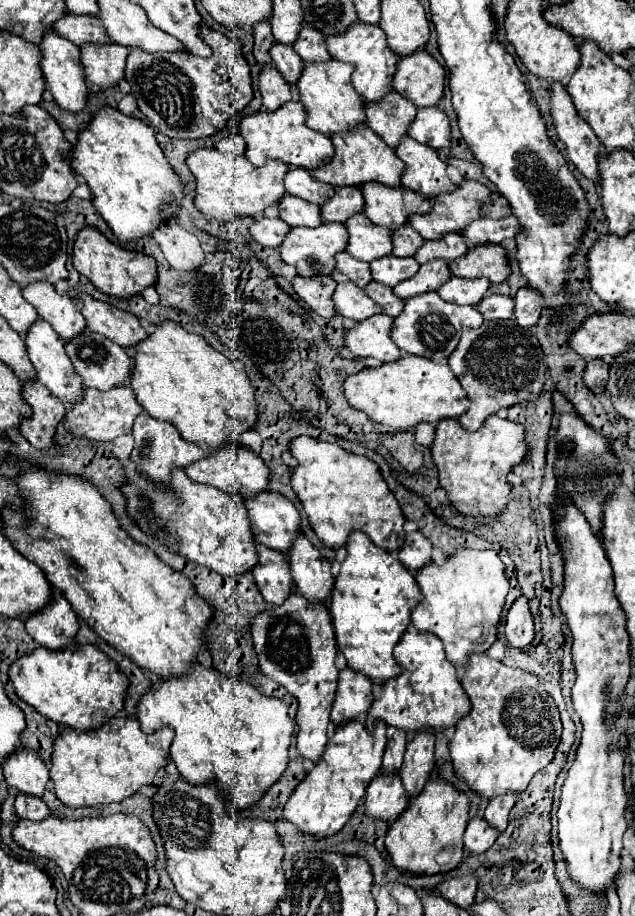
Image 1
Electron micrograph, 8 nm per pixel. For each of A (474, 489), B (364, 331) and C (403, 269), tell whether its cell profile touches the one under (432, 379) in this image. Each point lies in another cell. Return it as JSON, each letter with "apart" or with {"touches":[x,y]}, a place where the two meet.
{"A":{"touches":[446,418]},"B":{"touches":[393,360]},"C":"apart"}

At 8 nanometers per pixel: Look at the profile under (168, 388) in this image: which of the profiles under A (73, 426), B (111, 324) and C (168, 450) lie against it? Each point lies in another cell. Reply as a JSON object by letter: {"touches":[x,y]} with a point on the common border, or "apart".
{"A":{"touches":[135,398]},"B":{"touches":[139,341]},"C":{"touches":[176,428]}}

